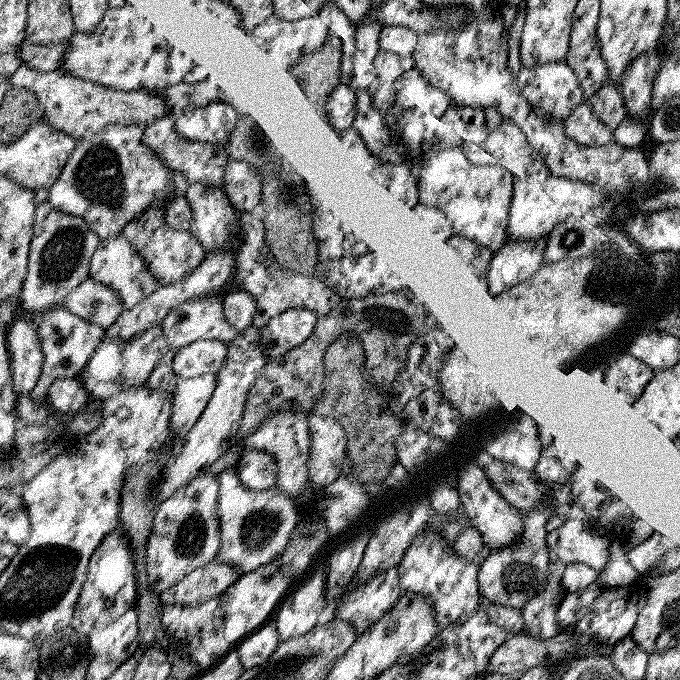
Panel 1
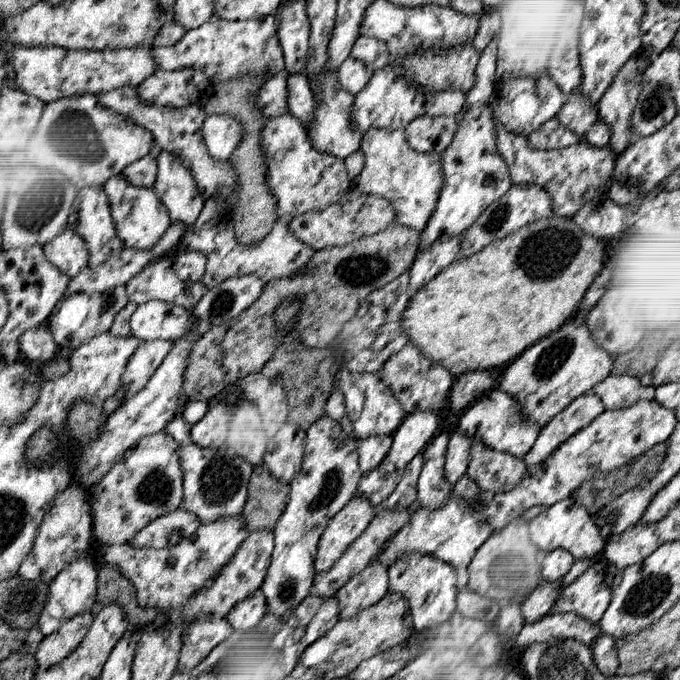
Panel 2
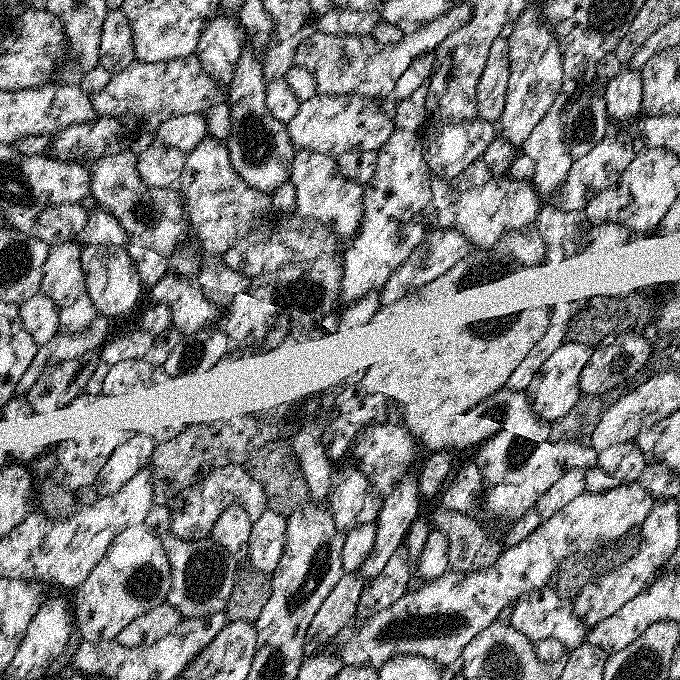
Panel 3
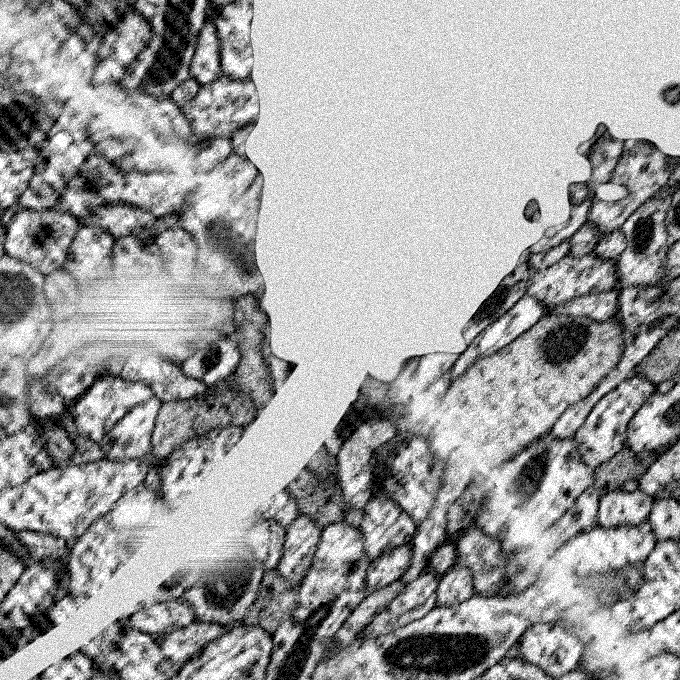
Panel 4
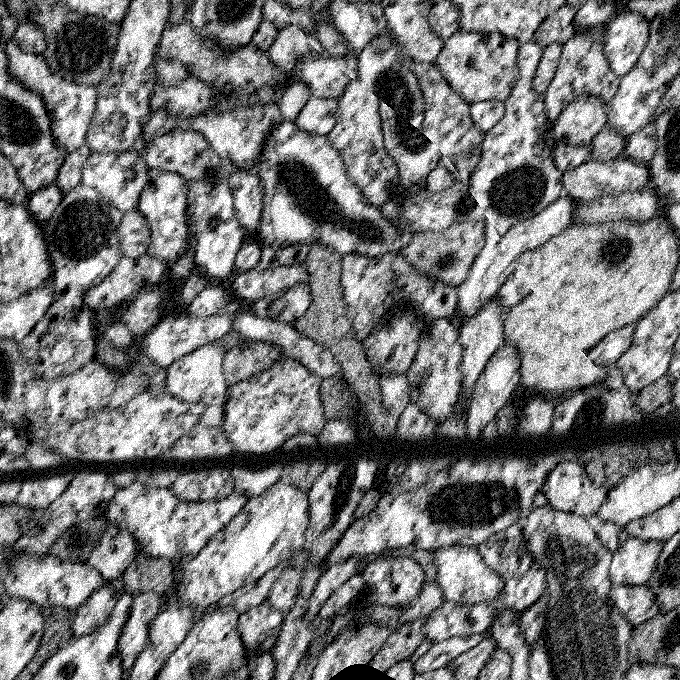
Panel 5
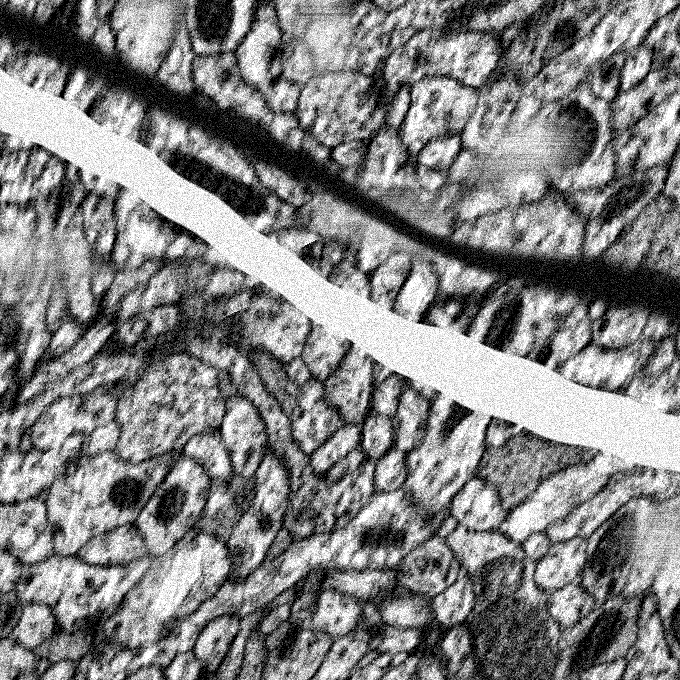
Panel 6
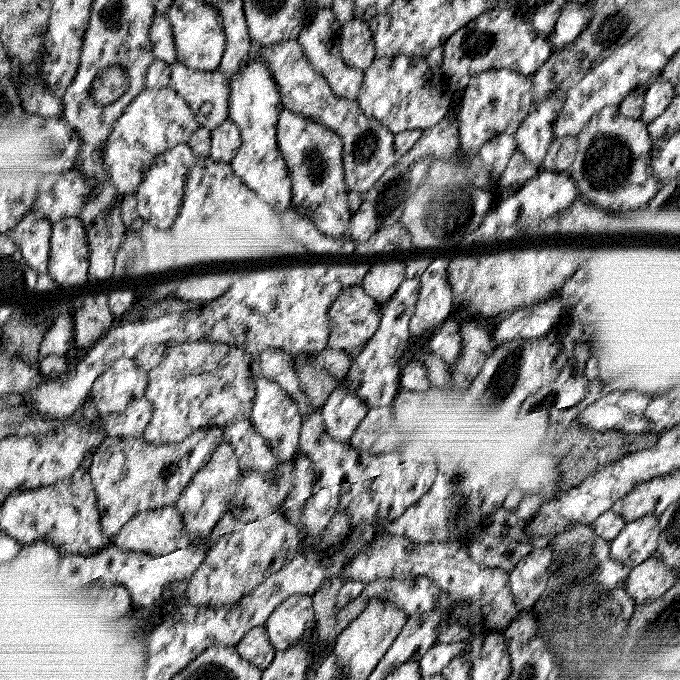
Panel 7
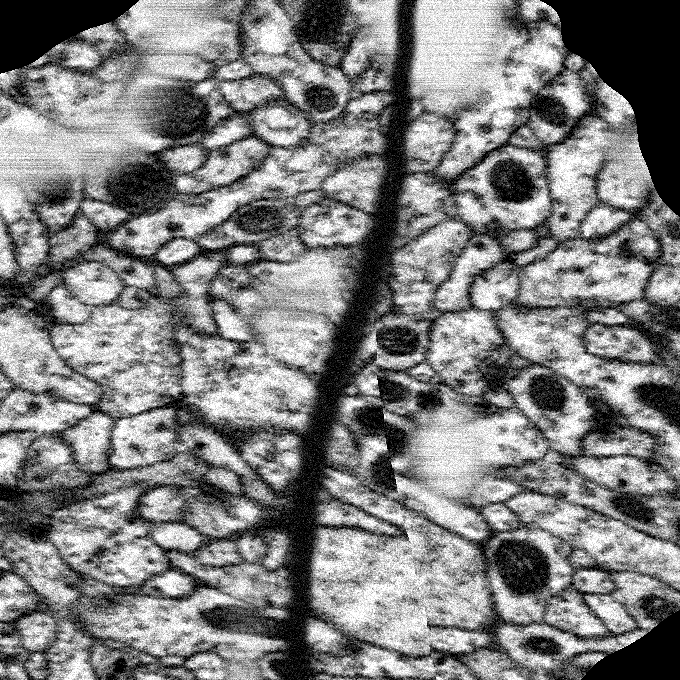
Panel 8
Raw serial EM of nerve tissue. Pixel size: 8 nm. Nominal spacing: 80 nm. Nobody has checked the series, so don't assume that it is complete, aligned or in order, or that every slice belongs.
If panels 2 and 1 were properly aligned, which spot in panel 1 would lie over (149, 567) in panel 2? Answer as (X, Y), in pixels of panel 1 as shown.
(182, 626)

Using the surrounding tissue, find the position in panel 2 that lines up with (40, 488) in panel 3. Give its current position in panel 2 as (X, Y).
(59, 394)

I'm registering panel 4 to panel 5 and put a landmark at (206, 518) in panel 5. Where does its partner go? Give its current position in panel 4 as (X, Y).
(164, 652)

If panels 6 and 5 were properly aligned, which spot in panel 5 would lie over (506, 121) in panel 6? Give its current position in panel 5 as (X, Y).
(643, 113)

